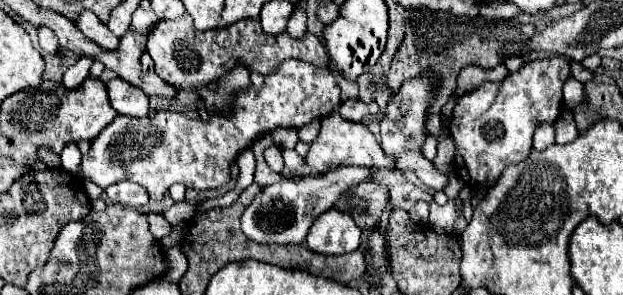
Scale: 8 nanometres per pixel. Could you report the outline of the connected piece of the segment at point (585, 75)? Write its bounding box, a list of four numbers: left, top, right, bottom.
[569,60,593,84]

